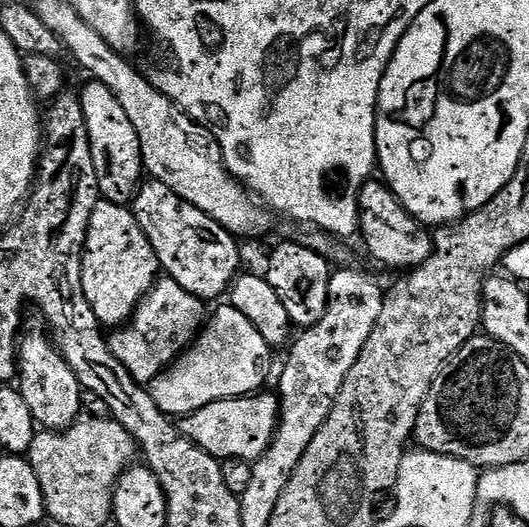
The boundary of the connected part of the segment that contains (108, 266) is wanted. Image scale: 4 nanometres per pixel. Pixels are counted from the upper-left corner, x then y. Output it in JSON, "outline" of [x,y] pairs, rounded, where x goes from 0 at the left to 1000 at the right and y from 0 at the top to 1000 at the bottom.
{"outline":[[[187,381],[170,414],[163,444],[163,469],[155,476],[155,541],[157,560],[164,567],[166,579],[180,590],[191,619],[200,624],[204,620],[221,624],[244,613],[246,600],[261,584],[261,575],[291,543],[301,514],[295,480],[287,472],[280,450],[272,450],[251,398],[238,389]]]}

